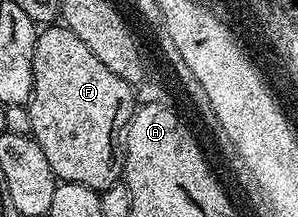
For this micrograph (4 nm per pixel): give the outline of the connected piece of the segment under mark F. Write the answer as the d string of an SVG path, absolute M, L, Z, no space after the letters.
M49 25L38 34L33 50L33 94L27 104L31 134L60 182L87 185L98 193L119 182L125 165L123 136L135 110L133 91L134 84L123 81L123 77L115 77L115 73L111 73L111 69L107 69L107 65L103 65L103 61L99 61L68 27Z

